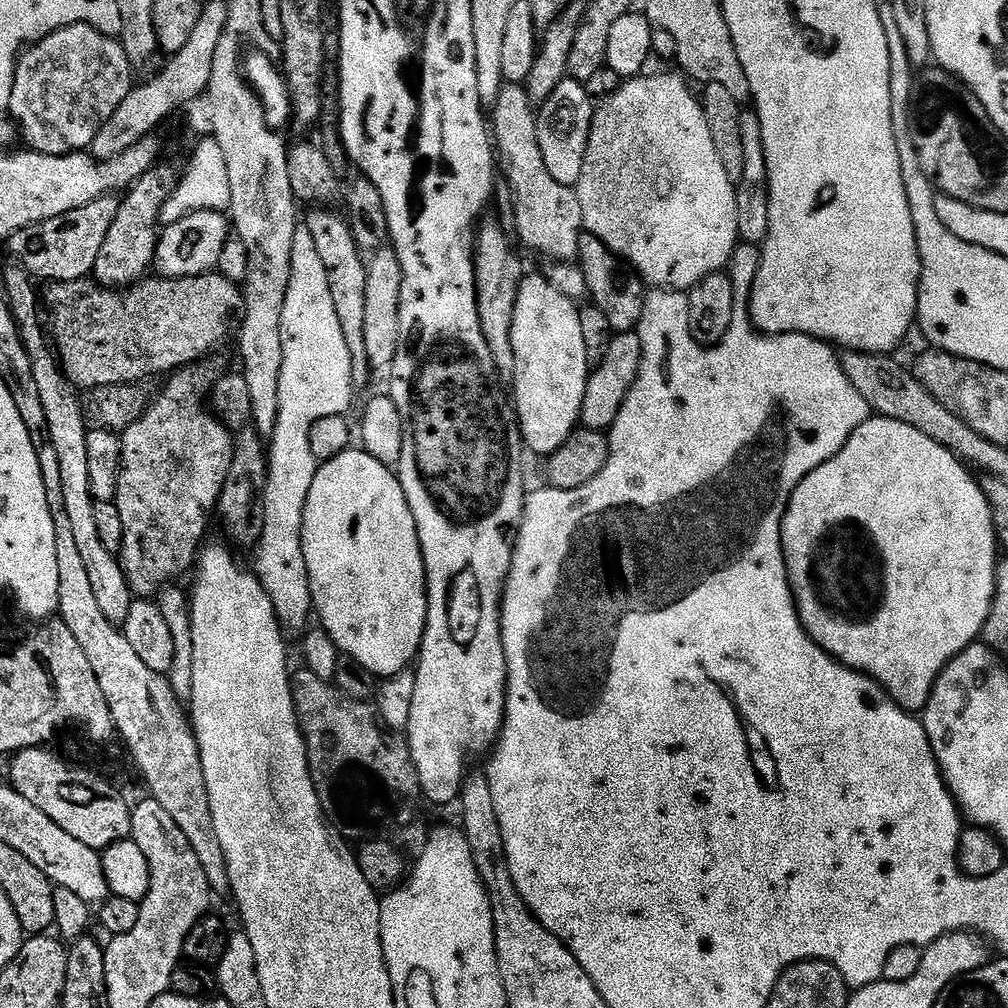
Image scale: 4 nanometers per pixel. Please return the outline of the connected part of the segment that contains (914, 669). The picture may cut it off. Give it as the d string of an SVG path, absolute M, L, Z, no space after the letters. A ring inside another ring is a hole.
M873 415L862 422L862 426L854 430L854 434L850 434L846 446L842 446L837 456L802 478L784 515L784 557L787 560L788 577L792 582L792 593L796 598L797 612L804 629L818 647L826 650L840 664L845 664L856 672L863 672L865 676L879 682L901 708L913 714L923 713L944 667L959 652L977 643L996 597L996 527L984 491L980 488L977 477L972 477L971 474L973 475L953 452L934 442L934 438L926 438L922 430L914 430L914 426L906 426L906 422Z

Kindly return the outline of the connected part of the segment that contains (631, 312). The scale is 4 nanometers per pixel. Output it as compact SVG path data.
M580 233L580 254L578 267L585 274L588 296L591 303L605 314L613 333L636 332L644 313L646 281L640 277L635 268L629 266L621 257L615 256L594 234Z

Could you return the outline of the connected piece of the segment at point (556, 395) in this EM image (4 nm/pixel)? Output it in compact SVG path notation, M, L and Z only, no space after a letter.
M544 274L525 275L520 283L512 327L516 370L510 383L516 387L514 407L525 449L529 453L537 452L541 458L553 456L581 423L590 369L583 344L582 322L579 321L580 311Z

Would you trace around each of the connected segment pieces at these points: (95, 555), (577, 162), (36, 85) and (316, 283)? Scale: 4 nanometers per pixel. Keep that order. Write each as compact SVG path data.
M23 267L8 268L4 272L2 290L8 295L8 303L12 306L12 316L20 325L20 337L24 339L24 345L30 356L34 370L34 382L38 382L38 394L41 395L42 406L46 410L46 424L50 426L50 440L54 442L54 451L58 454L66 510L72 523L79 554L86 565L94 595L102 614L106 617L106 622L123 626L126 618L130 618L130 606L134 593L128 587L128 579L124 573L124 567L120 565L117 553L106 550L106 546L102 546L102 538L99 537L97 526L94 523L96 501L93 500L90 490L90 469L86 451L89 428L84 422L82 396L76 385L71 384L64 376L57 353L50 343L49 333L45 325L44 328L40 325L42 296L39 291L36 293L35 286L37 287L33 277L29 276Z
M564 79L558 90L539 105L536 117L538 146L542 146L546 170L550 170L554 182L562 182L567 188L575 188L578 178L582 178L582 162L586 162L586 146L592 129L594 103L584 88L587 87L579 80Z
M71 24L51 32L46 38L24 49L16 62L14 90L10 90L7 115L16 125L22 140L34 152L69 156L71 152L91 149L95 135L110 121L114 110L134 87L134 69L119 39L94 30L88 24Z
M306 226L297 227L292 251L292 277L290 290L286 290L286 306L282 306L282 378L278 386L278 422L270 437L268 448L268 485L264 491L264 535L255 549L256 564L254 571L260 577L260 584L270 594L274 602L276 617L285 629L303 629L308 615L313 615L310 578L306 574L306 558L302 554L302 522L306 510L306 498L316 477L318 461L310 454L310 426L318 418L344 416L352 404L352 359L338 326L338 314L334 314L334 298L330 294L330 282L326 278L326 266L318 258L314 238Z

